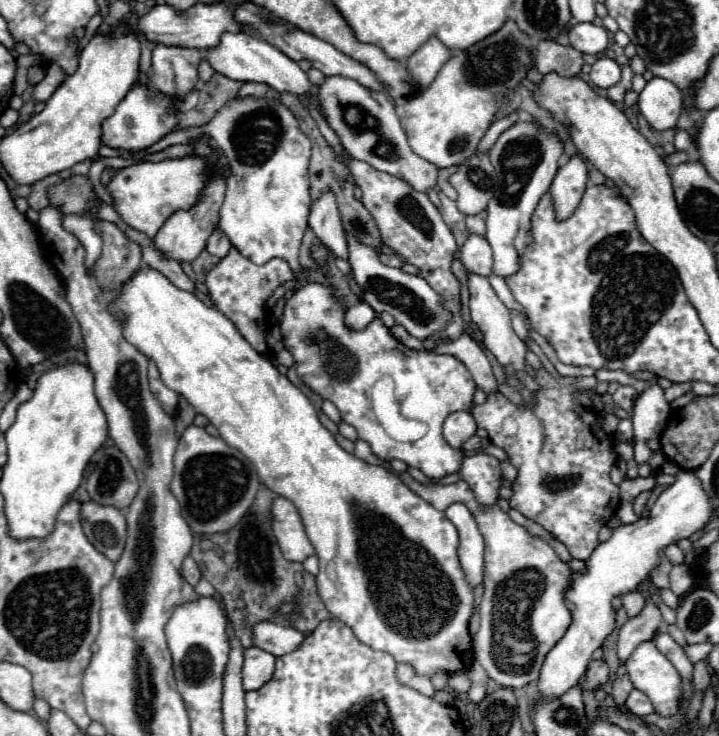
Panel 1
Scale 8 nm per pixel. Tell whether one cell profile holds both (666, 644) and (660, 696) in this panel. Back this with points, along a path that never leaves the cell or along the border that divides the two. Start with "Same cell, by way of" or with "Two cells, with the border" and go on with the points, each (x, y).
Two cells, with the border (651, 641), (658, 648), (658, 651), (661, 651), (662, 655), (665, 655), (672, 662), (672, 665), (676, 667), (678, 673), (681, 675), (682, 678)

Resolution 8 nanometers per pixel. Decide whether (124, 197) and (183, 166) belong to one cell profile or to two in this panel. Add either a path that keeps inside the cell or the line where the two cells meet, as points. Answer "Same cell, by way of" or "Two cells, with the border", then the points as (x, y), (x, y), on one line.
Same cell, by way of (125, 193)

